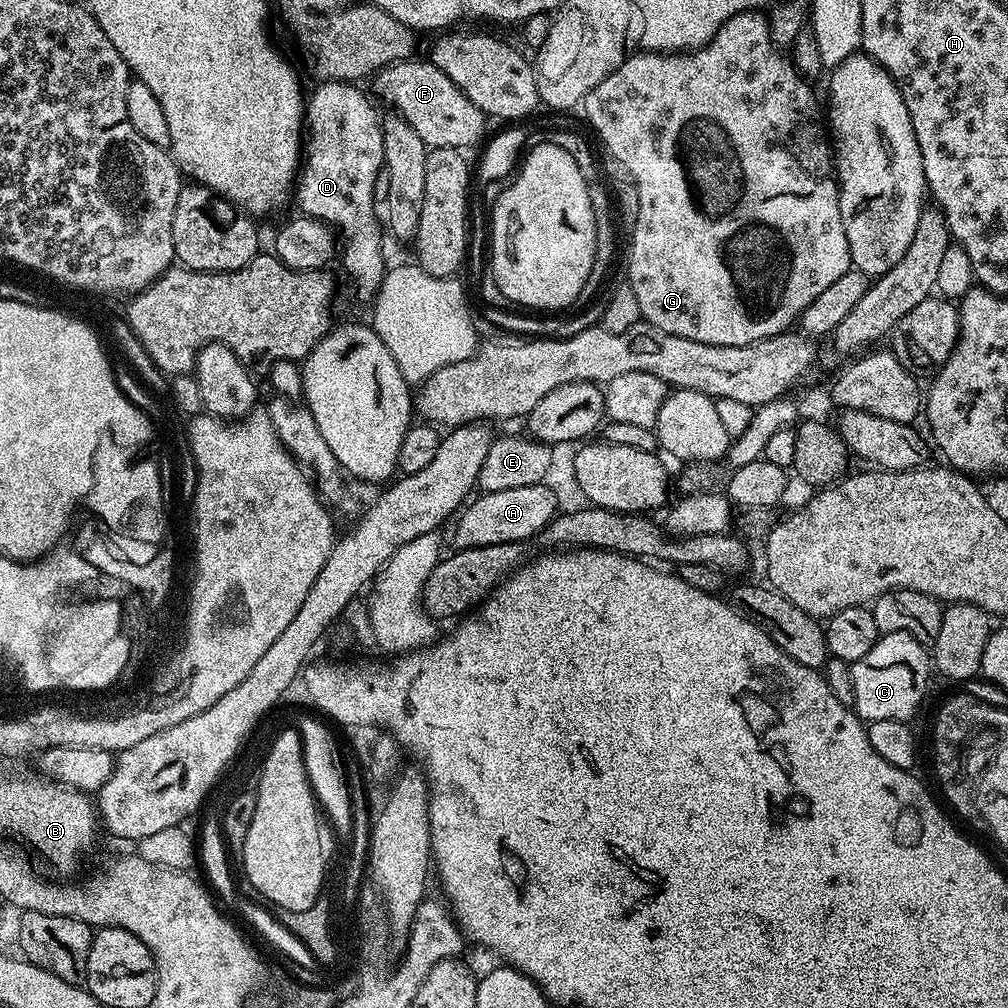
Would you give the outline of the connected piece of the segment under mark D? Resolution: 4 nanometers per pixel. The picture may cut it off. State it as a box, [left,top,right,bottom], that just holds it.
[294,80,386,301]

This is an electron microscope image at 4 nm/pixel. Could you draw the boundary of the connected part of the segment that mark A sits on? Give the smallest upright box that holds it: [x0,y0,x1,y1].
[455,482,558,548]

